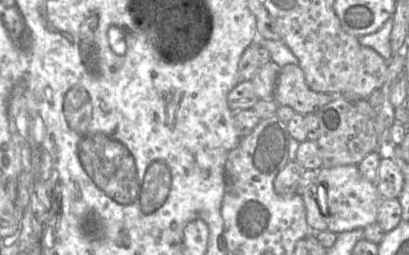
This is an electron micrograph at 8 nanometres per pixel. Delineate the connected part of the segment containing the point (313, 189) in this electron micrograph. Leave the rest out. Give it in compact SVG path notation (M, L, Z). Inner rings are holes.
M343 165L319 169L315 181L303 193L302 199L312 232L330 231L340 234L376 223L382 198L376 184L363 176L357 165Z

